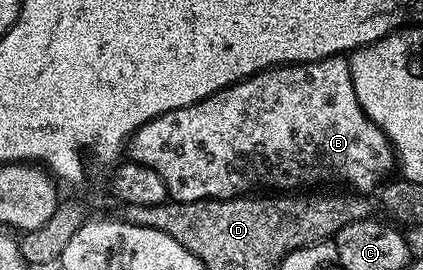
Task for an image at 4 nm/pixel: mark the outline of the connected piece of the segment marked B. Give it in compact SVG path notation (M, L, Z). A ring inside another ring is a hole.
M331 56L325 60L315 60L313 64L285 64L279 68L267 68L257 76L240 80L239 83L232 84L231 87L224 88L221 92L215 92L202 102L162 114L143 124L132 135L126 145L126 152L135 163L150 166L150 170L154 170L154 174L158 174L158 178L162 178L162 182L166 182L169 197L181 204L199 200L233 200L236 196L252 194L257 190L312 190L317 186L347 186L357 193L368 194L371 193L371 188L379 189L393 175L391 172L394 172L397 167L392 143L388 141L382 129L377 127L362 110L362 106L358 102L358 94L354 94L350 66L344 56Z

